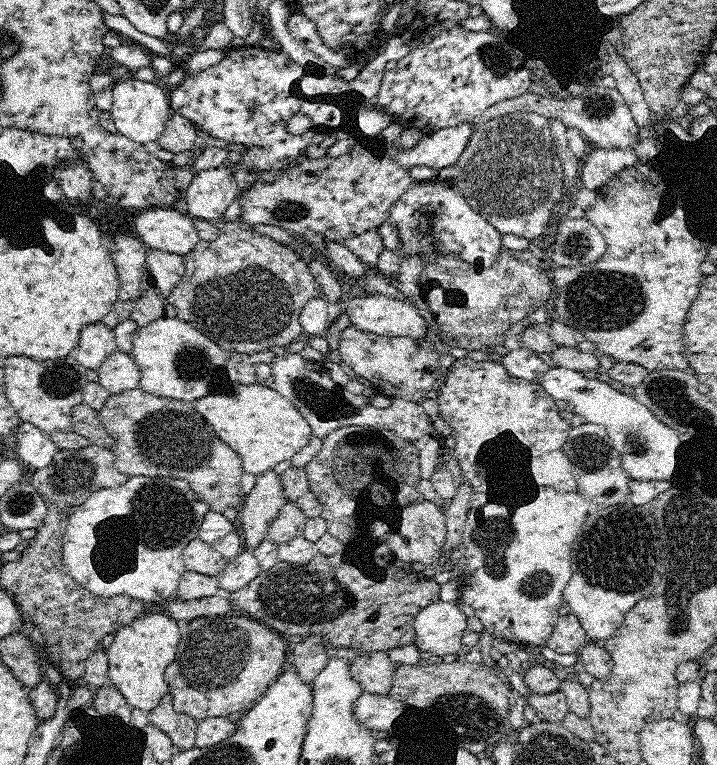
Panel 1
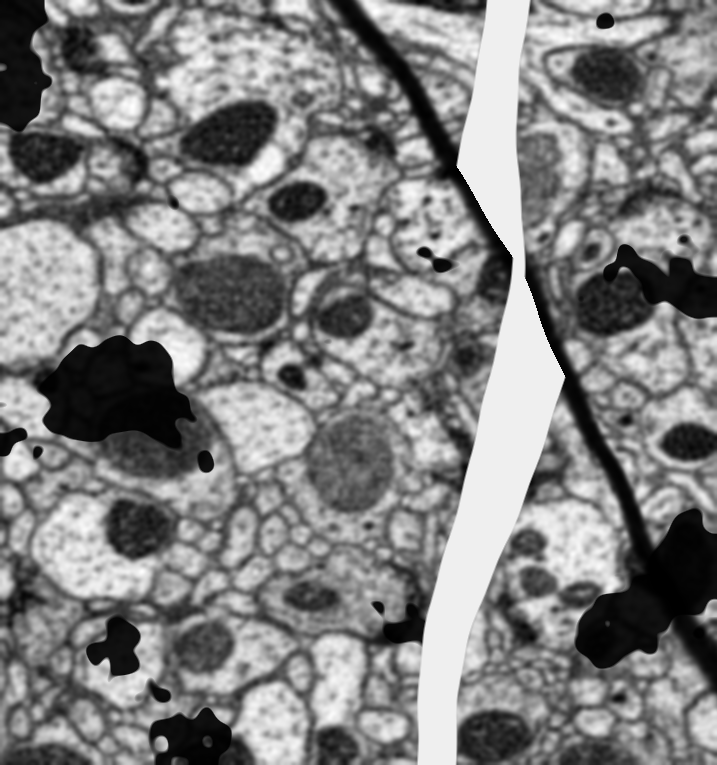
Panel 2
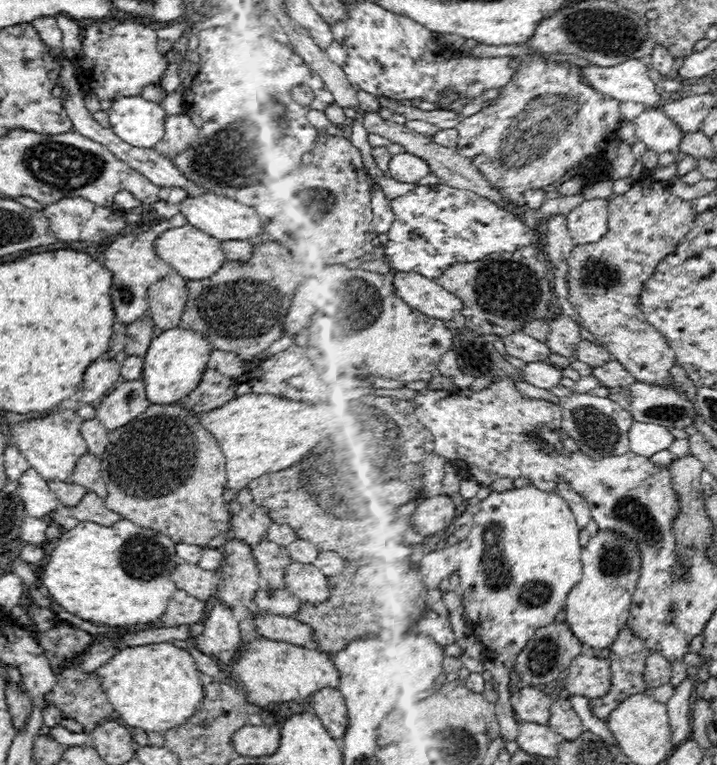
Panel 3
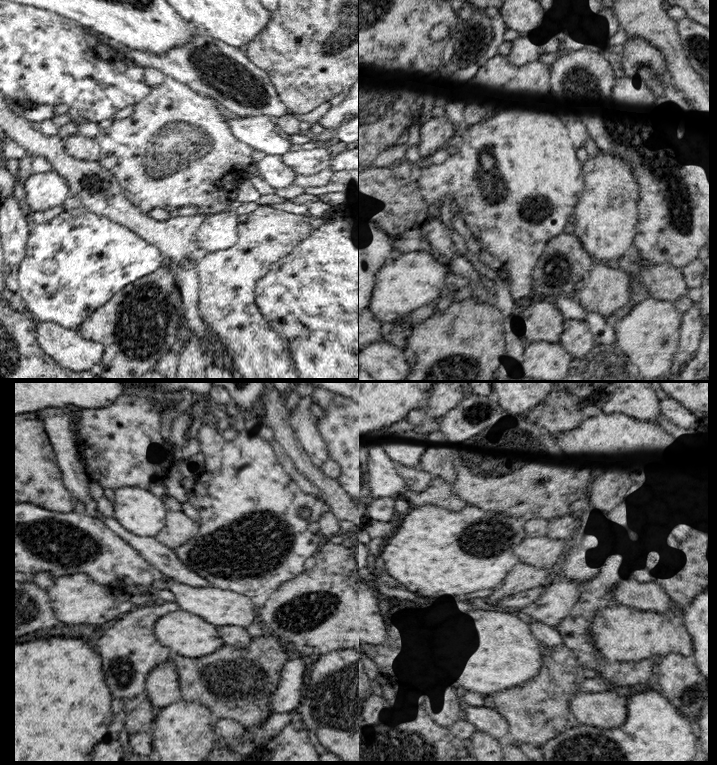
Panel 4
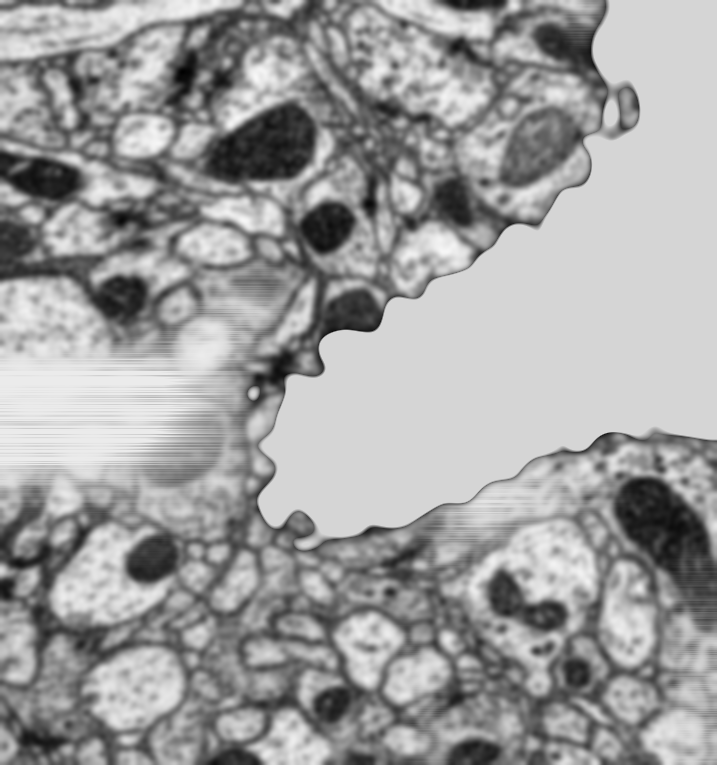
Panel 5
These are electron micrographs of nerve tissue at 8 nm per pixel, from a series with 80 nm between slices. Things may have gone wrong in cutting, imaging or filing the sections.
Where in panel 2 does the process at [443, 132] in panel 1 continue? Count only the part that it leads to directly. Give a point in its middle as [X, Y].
[420, 150]

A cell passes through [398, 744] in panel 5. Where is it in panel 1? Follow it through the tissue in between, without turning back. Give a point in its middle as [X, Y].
[377, 711]

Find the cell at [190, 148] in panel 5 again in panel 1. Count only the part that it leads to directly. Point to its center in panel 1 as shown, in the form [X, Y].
[180, 135]

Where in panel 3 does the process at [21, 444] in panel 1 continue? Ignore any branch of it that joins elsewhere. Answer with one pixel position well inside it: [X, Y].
[40, 502]

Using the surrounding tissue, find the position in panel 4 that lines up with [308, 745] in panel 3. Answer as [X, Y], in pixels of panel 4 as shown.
[653, 713]

